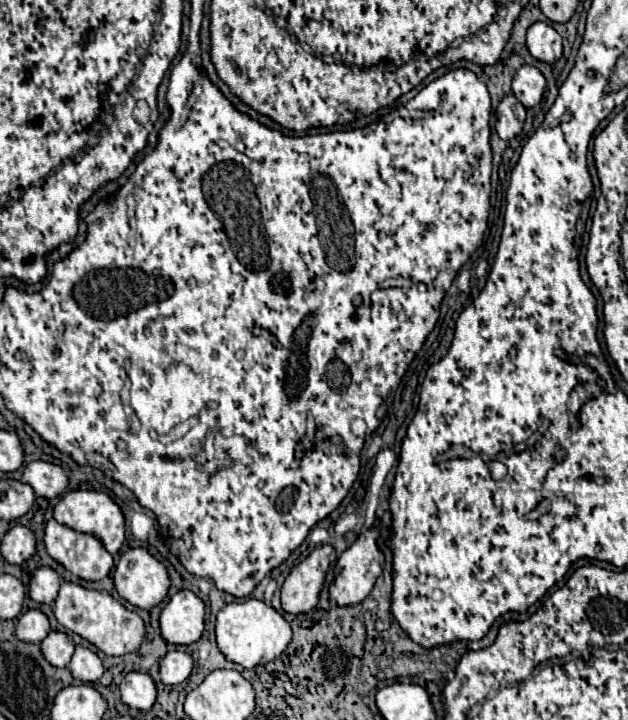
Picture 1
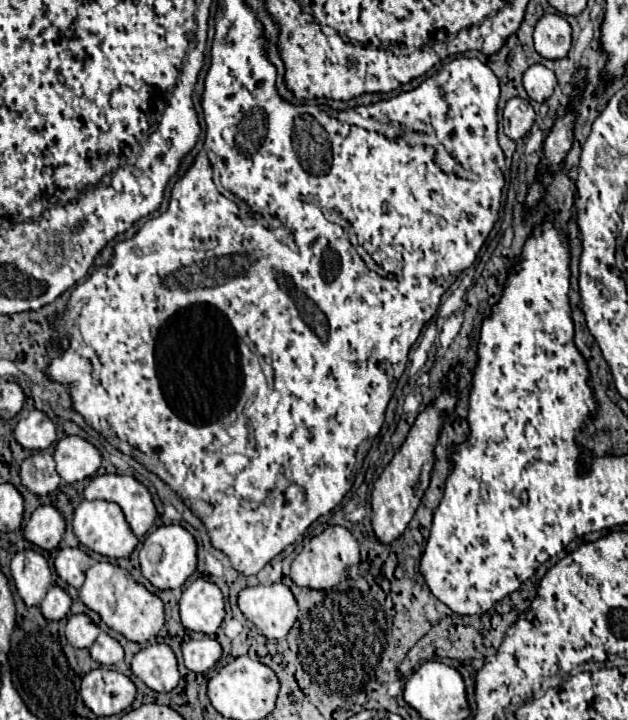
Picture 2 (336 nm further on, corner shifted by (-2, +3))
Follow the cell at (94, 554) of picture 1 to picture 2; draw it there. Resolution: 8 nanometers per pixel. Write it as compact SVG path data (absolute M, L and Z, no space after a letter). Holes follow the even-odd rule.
M82 501L74 511L72 529L84 547L88 547L94 553L104 555L108 559L124 559L138 545L138 537L130 531L130 527L122 515L122 509L116 503L108 503L108 501Z

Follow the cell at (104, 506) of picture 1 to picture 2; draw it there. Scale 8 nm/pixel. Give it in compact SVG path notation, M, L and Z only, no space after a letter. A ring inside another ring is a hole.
M114 473L90 479L88 487L84 489L84 499L116 503L136 537L146 535L156 519L156 507L150 491L130 475Z

